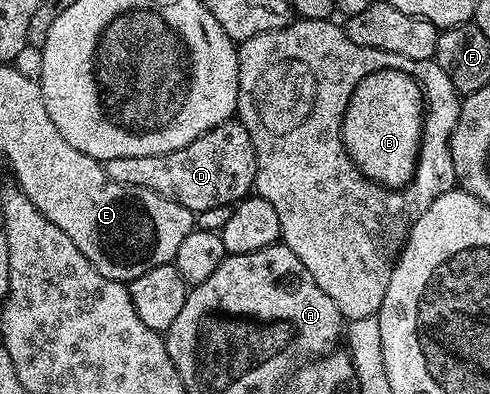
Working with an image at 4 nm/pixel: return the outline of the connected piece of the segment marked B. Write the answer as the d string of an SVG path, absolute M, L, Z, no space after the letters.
M378 70L355 87L344 110L343 145L368 179L393 190L407 186L416 173L424 125L424 97L416 81L400 70Z

